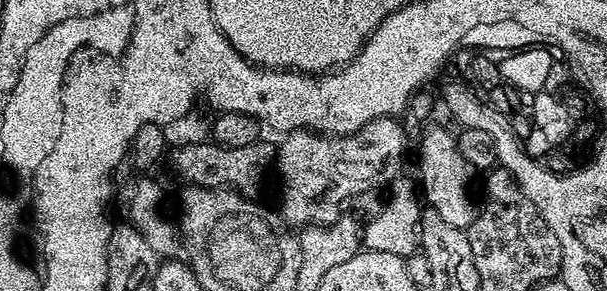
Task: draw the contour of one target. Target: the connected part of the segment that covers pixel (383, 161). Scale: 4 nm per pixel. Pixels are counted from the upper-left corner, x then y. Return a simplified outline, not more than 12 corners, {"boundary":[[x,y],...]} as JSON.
{"boundary":[[380,116],[347,136],[279,141],[278,212],[292,226],[341,219],[351,196],[391,185],[404,128]]}

